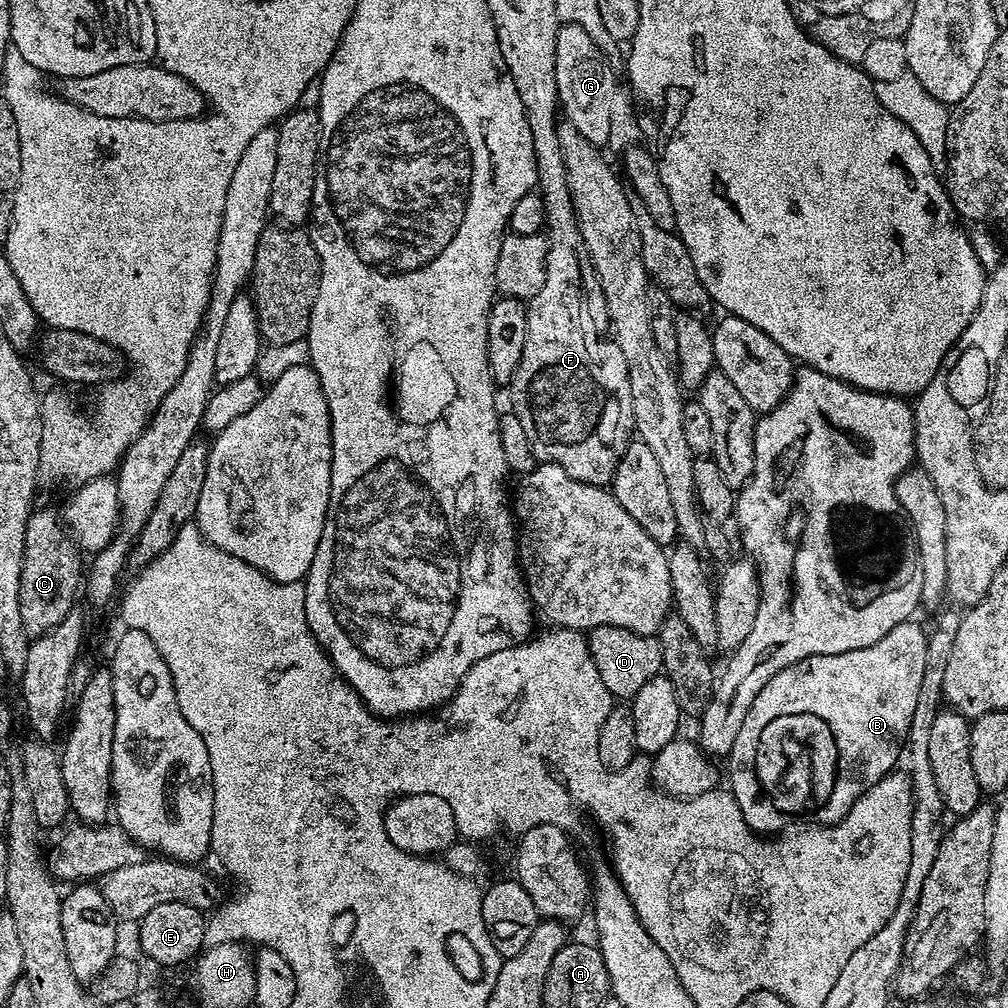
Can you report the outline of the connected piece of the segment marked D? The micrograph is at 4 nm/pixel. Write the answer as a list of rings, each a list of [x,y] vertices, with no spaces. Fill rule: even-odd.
[[[603,624],[597,628],[587,629],[586,639],[588,653],[598,670],[598,678],[602,678],[606,690],[617,701],[631,701],[646,682],[661,675],[663,650],[656,636],[643,636],[622,626]]]

